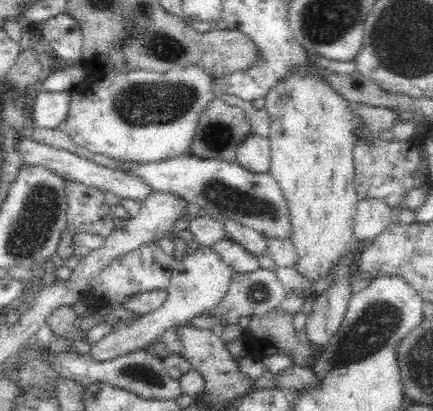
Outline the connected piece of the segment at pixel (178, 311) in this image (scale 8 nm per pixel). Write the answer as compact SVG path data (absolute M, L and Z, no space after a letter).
M202 246L198 252L182 258L174 268L171 282L166 287L166 301L151 313L141 315L141 319L129 327L110 333L91 347L91 357L96 361L108 361L116 357L142 350L166 331L175 326L187 324L199 315L206 314L219 307L228 294L232 275L236 271L227 264L213 249Z

